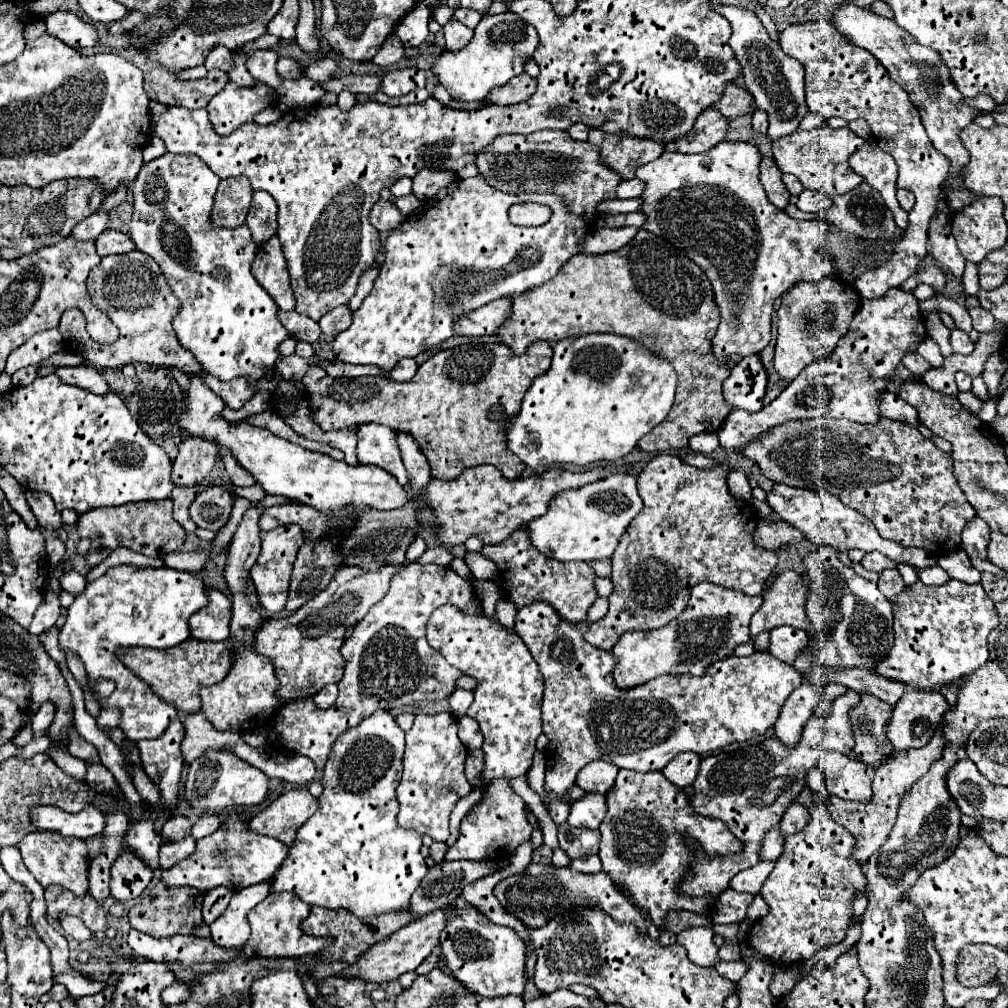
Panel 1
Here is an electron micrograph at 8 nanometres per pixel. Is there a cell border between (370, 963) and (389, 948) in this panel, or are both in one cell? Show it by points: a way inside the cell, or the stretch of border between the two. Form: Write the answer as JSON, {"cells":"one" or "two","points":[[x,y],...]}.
{"cells":"one","points":[[380,957]]}

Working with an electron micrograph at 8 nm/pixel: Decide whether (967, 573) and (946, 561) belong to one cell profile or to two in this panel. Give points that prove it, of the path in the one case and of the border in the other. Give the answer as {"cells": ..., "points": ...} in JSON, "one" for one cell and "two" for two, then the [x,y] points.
{"cells":"one","points":[[957,565]]}

